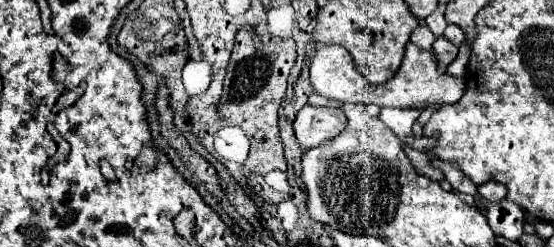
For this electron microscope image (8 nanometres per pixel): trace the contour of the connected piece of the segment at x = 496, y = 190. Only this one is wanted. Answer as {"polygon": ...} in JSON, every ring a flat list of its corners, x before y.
{"polygon":[[488,181,488,183,484,183,484,185,478,187,478,193,480,193,486,201,494,203,494,201,498,201,498,199,502,199,502,197,506,195,506,187,500,185,500,183,496,183,496,181]]}

